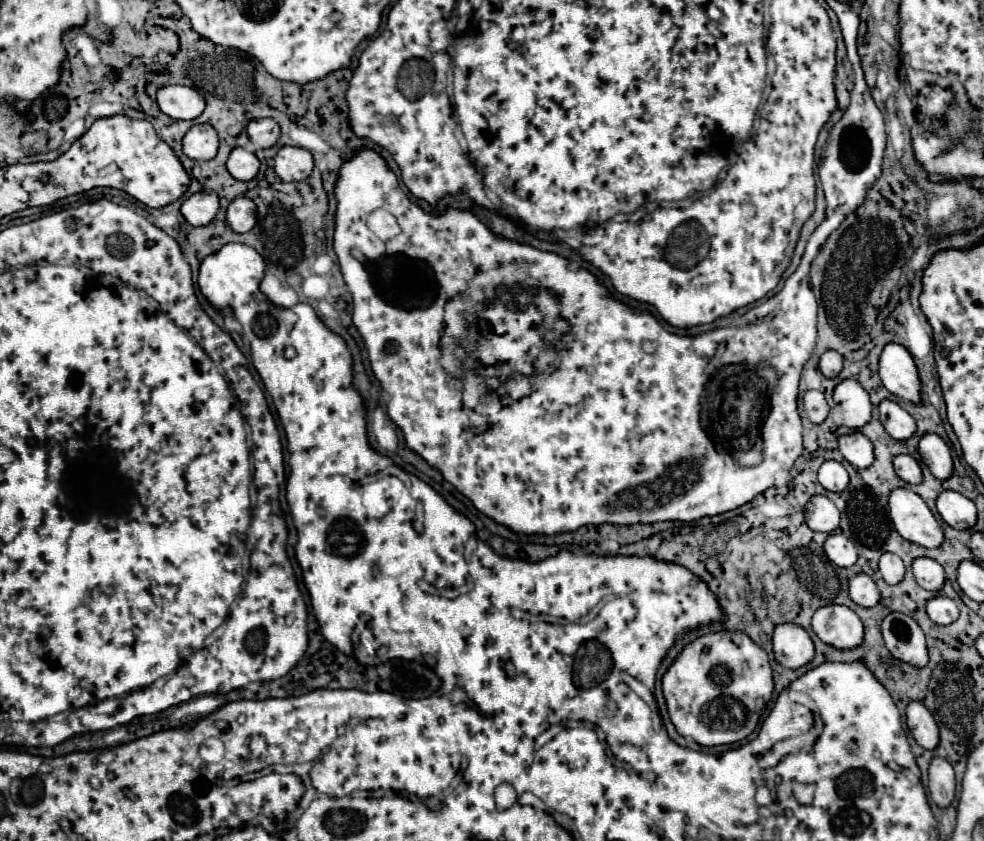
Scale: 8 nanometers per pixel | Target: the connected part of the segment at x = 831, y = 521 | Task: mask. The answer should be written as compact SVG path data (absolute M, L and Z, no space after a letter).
M812 496L804 508L804 516L806 516L806 524L812 528L812 530L818 530L818 532L832 532L838 528L838 522L840 522L840 514L838 514L838 508L834 506L834 502L826 496Z

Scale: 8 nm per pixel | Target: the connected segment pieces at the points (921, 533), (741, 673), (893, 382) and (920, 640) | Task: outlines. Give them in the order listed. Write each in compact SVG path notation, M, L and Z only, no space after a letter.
M894 488L888 496L890 518L896 532L924 548L938 548L944 540L942 528L926 502L908 488Z
M732 630L698 636L682 648L662 676L662 692L674 728L702 746L732 744L752 734L772 690L772 668L766 652L744 632Z
M888 342L880 354L878 374L882 384L900 400L920 400L920 380L910 352L896 342Z
M890 612L882 622L882 636L894 658L918 668L928 662L926 640L914 618Z

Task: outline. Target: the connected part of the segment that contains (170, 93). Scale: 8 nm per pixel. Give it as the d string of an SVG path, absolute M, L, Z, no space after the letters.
M162 86L156 92L156 102L158 108L174 120L194 120L206 106L202 96L188 86Z

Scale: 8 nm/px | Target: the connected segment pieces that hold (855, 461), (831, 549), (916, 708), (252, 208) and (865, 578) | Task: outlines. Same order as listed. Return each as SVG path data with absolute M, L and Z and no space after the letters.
M860 432L840 436L838 438L838 448L840 448L840 454L856 468L866 468L874 462L872 442Z
M830 534L824 542L824 550L836 566L852 566L858 558L856 546L842 534Z
M910 702L906 706L906 722L916 742L928 750L934 750L938 744L938 724L922 702Z
M238 196L236 200L230 202L226 210L226 222L234 232L252 230L256 222L256 204L246 196Z
M856 574L848 580L848 590L850 590L850 598L860 604L860 606L876 606L880 592L874 584L874 580L868 574Z

